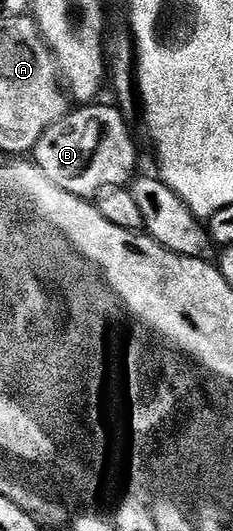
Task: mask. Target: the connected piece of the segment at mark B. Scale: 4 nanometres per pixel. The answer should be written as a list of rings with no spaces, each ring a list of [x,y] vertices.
[[[79,104],[68,109],[57,124],[49,124],[49,128],[41,132],[33,151],[35,165],[57,184],[57,188],[65,188],[65,192],[88,200],[105,188],[127,186],[136,173],[135,161],[139,158],[135,138],[123,119],[124,111],[115,104],[99,105]]]

